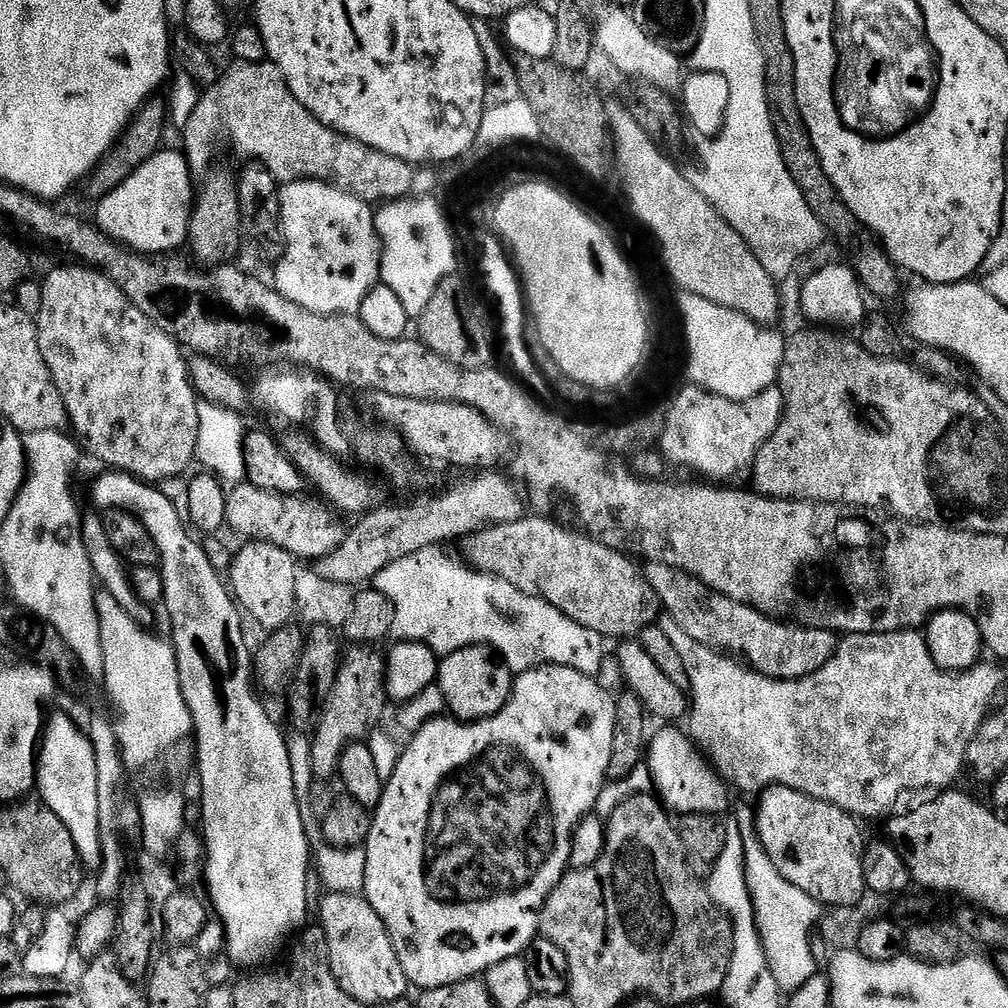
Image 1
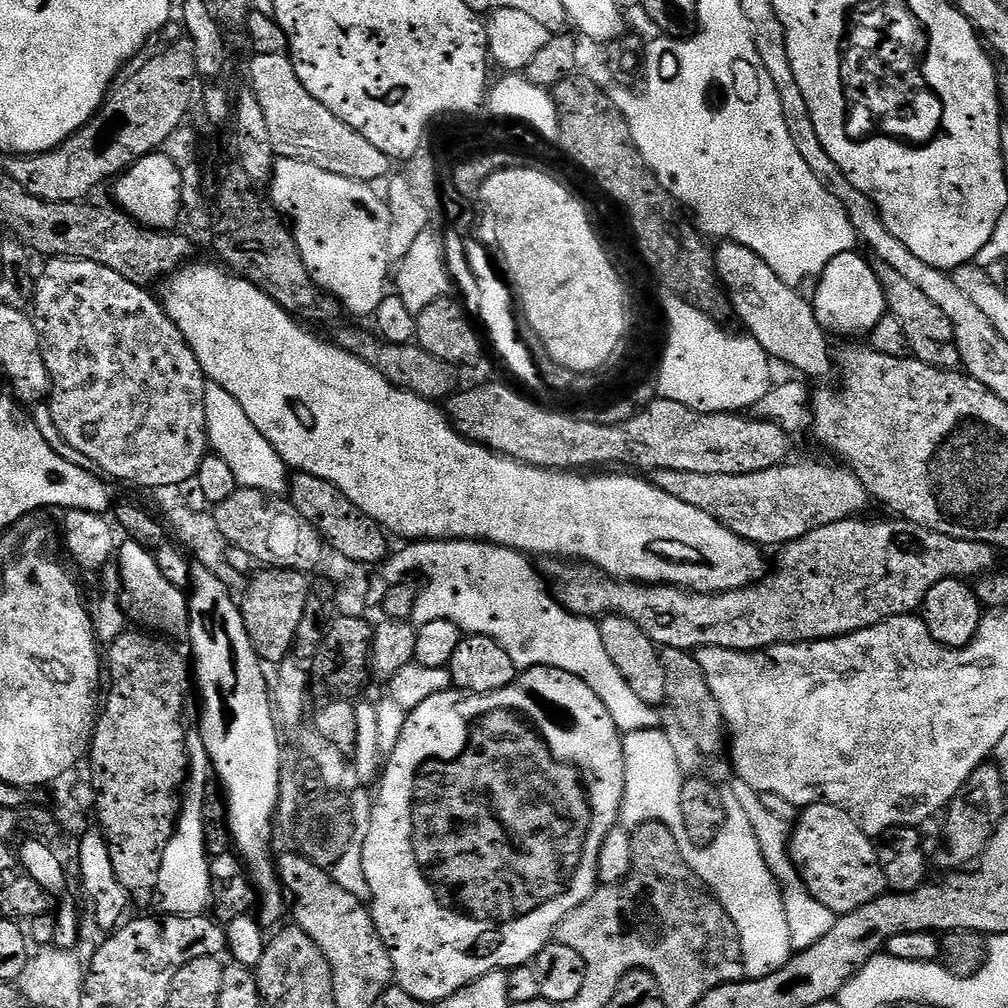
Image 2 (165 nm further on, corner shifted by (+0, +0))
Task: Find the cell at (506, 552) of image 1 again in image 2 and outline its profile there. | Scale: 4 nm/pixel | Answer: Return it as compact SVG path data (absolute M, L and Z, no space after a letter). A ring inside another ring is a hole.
M853 518L851 520L839 520L833 524L822 526L818 530L810 530L802 538L792 540L779 549L780 561L776 569L769 571L759 582L753 582L747 588L735 588L729 592L694 592L691 588L677 588L674 584L641 584L635 580L617 579L608 576L600 567L589 562L565 562L560 558L552 558L549 564L542 568L543 575L550 585L550 591L558 603L563 605L568 612L576 616L589 618L603 618L606 616L626 616L638 626L644 628L644 632L658 646L664 648L677 648L692 652L702 648L733 648L736 652L754 652L767 650L774 644L798 644L810 640L832 640L836 636L849 636L851 632L857 632L863 628L874 626L878 622L886 622L895 616L911 616L923 605L926 594L938 582L953 578L978 578L985 572L993 571L997 567L997 549L990 544L974 542L973 540L959 540L946 534L938 534L929 528L921 528L918 524L912 524L903 518L891 518L892 520L864 520L865 518Z

